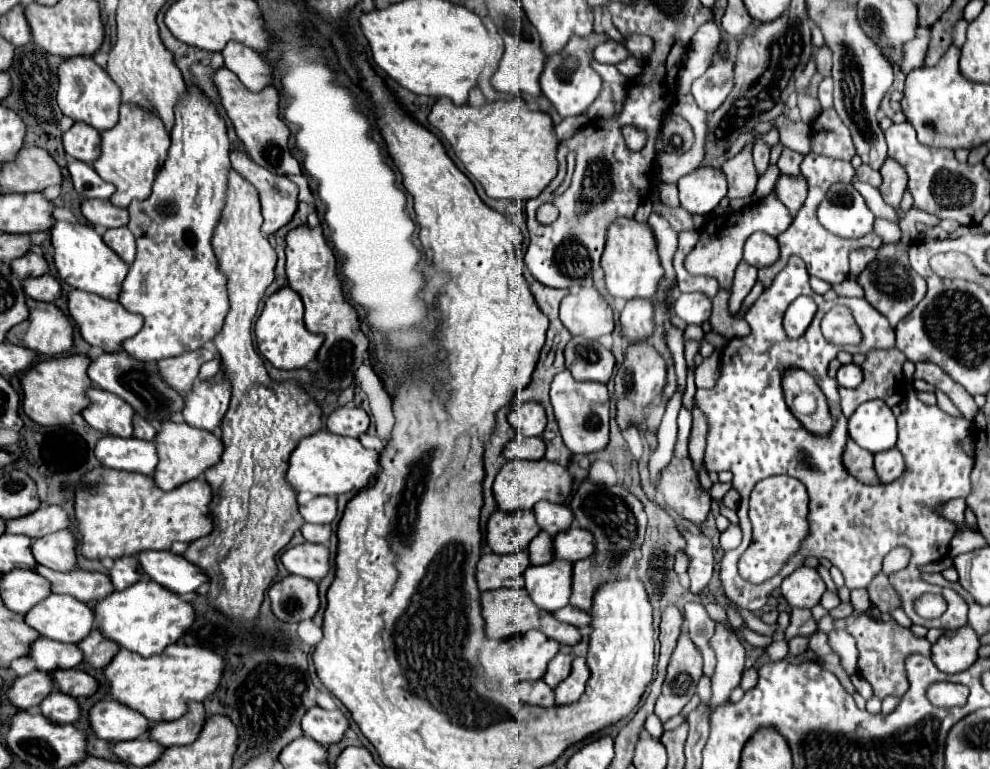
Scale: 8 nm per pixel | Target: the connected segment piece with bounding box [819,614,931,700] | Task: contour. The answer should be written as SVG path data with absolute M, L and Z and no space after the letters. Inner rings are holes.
M829 614L819 620L819 630L821 632L831 632L835 628L847 630L855 640L859 648L859 674L873 686L873 692L877 698L887 698L887 696L897 696L901 698L909 686L907 682L907 672L905 672L905 658L913 652L929 656L931 654L931 644L927 638L917 638L909 628L899 626L895 620L889 622L879 622L871 618L869 614L859 614L859 616L847 616L843 620L833 620Z

